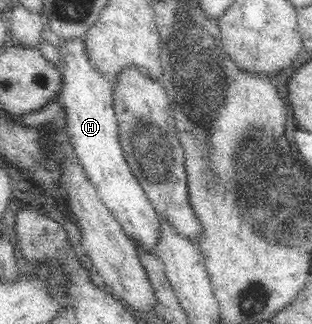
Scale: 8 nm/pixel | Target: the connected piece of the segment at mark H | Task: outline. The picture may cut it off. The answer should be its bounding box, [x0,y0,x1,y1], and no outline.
[58,40,164,266]

